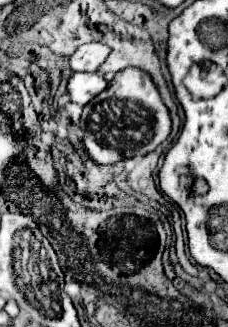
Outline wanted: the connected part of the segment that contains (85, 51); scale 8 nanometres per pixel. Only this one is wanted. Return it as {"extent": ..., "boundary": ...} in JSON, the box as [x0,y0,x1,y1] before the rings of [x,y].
{"extent":[70,42,110,72],"boundary":[[[90,42],[82,44],[72,56],[70,56],[70,68],[74,72],[98,72],[98,68],[106,62],[110,56],[110,46],[104,42]]]}

